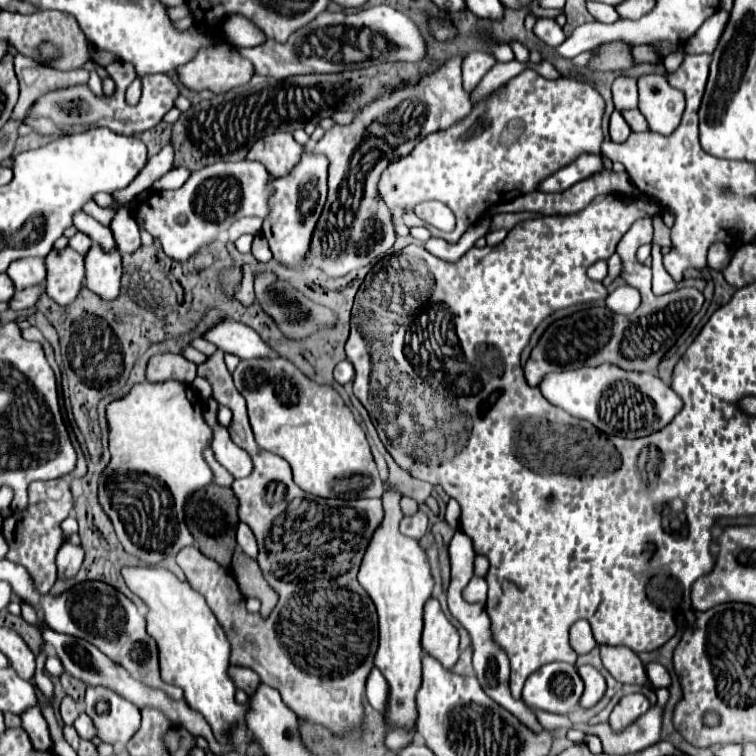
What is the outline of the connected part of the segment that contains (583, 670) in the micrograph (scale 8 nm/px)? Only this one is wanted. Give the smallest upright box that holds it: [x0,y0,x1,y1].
[579,665,607,709]

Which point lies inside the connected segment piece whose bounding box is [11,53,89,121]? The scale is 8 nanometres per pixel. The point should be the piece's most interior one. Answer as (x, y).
(34, 79)

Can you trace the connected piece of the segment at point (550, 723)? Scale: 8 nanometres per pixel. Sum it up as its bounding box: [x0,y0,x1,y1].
[535,711,571,731]

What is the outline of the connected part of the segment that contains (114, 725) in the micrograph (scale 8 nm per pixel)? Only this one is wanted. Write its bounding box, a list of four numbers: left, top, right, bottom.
[85,687,139,743]

